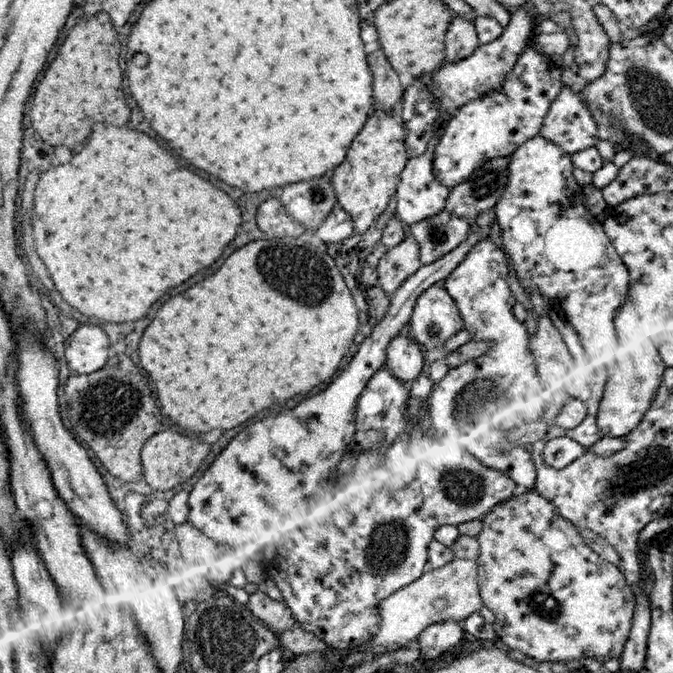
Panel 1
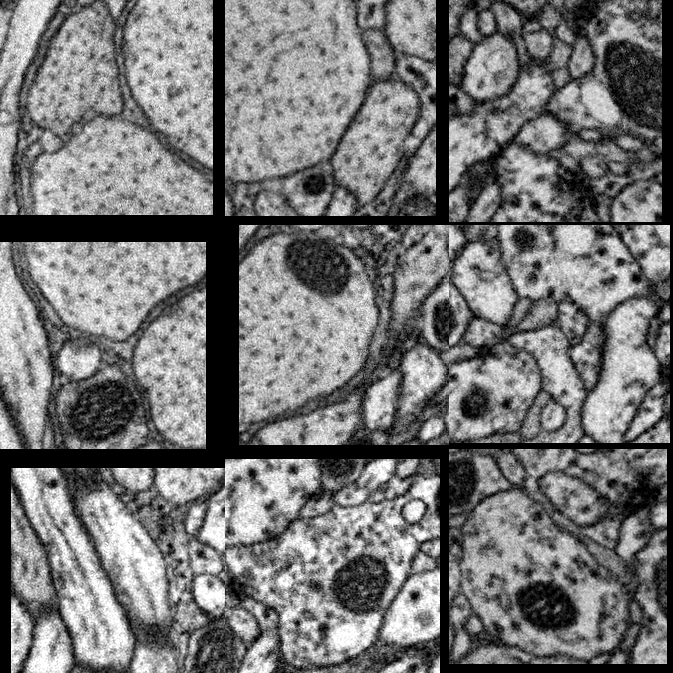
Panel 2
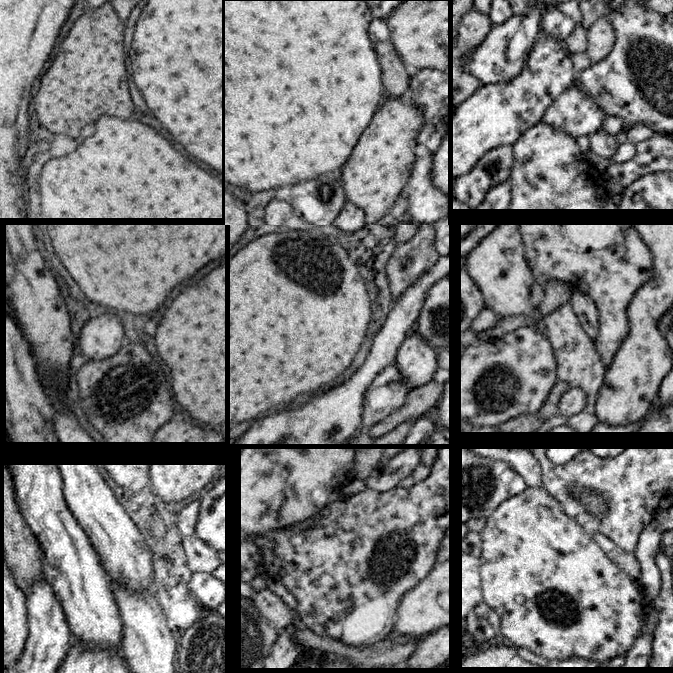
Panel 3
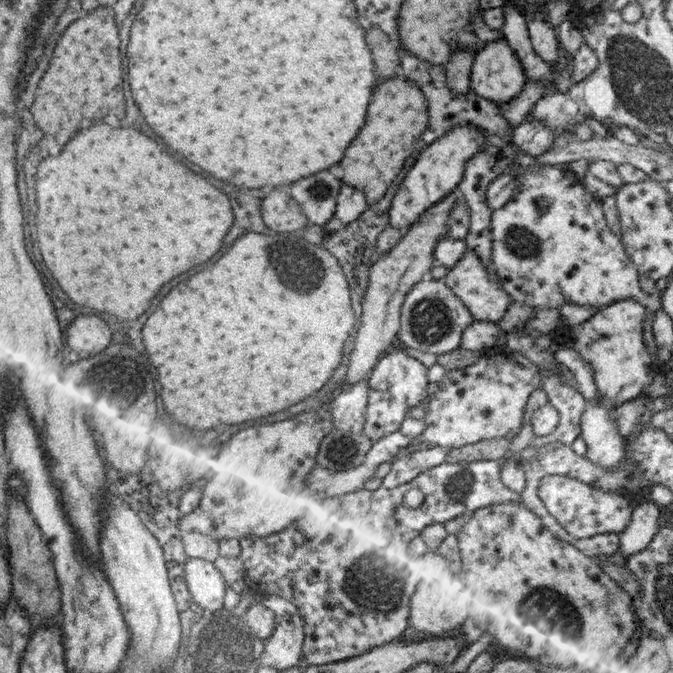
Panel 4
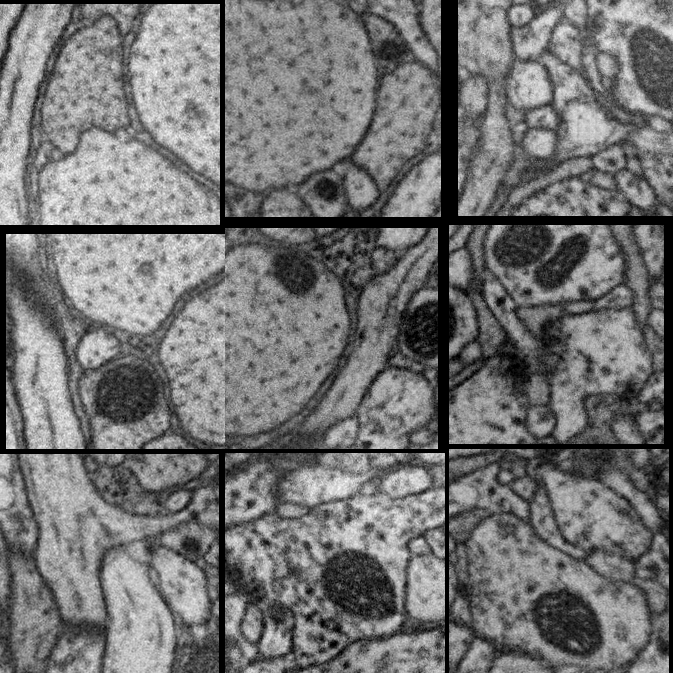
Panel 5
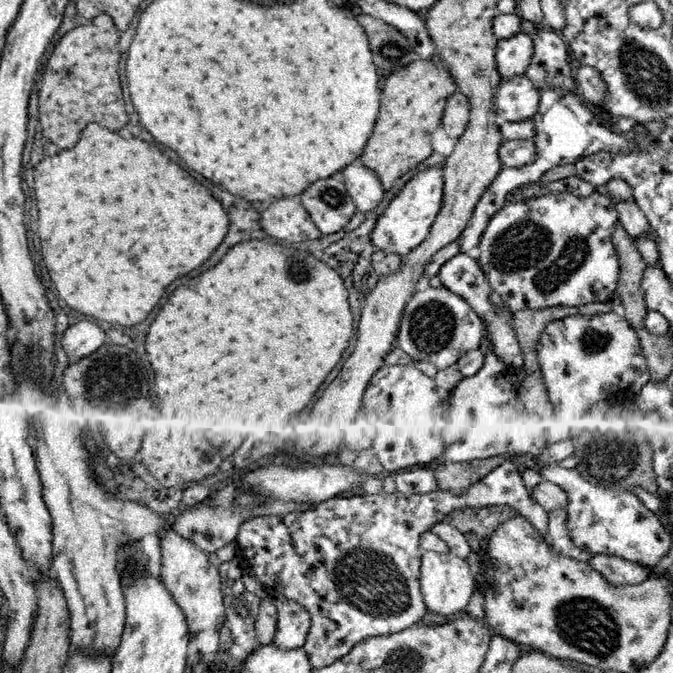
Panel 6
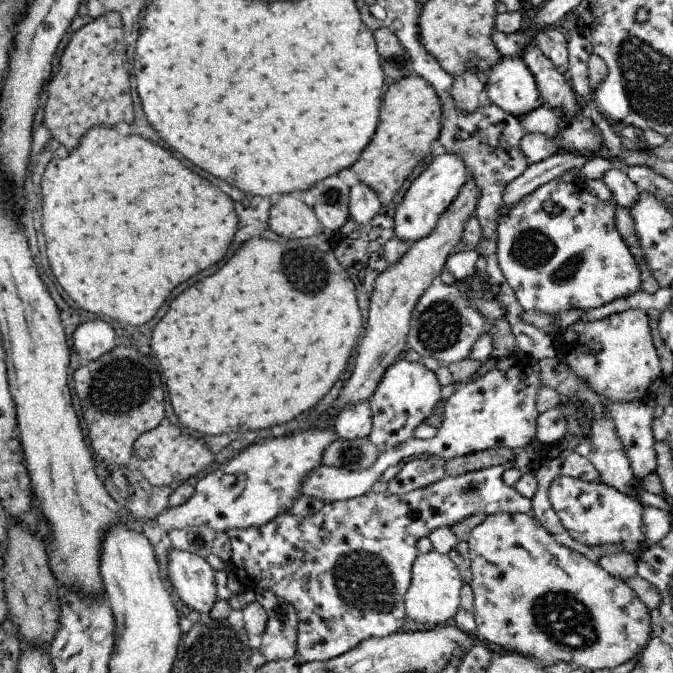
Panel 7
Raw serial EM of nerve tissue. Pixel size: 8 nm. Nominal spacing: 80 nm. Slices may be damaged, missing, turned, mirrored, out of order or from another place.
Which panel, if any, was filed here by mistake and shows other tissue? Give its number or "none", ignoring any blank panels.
none

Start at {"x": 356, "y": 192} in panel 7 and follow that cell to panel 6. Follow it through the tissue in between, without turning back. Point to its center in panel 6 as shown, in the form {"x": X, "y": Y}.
{"x": 365, "y": 185}

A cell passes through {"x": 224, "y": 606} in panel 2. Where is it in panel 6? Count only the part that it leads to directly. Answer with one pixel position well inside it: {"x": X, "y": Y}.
{"x": 196, "y": 585}

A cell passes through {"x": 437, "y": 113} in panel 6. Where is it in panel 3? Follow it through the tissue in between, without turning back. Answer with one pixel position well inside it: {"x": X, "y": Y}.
{"x": 384, "y": 159}

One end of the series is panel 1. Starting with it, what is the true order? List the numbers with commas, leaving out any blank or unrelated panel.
1, 3, 2, 4, 7, 5, 6

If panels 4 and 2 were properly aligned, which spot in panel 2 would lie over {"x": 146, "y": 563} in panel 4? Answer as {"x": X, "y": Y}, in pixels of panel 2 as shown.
{"x": 149, "y": 578}

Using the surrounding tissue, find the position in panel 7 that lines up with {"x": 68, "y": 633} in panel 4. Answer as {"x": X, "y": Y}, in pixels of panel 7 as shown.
{"x": 60, "y": 629}

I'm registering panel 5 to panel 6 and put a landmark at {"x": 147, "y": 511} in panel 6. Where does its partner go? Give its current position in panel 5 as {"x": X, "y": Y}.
{"x": 132, "y": 515}

